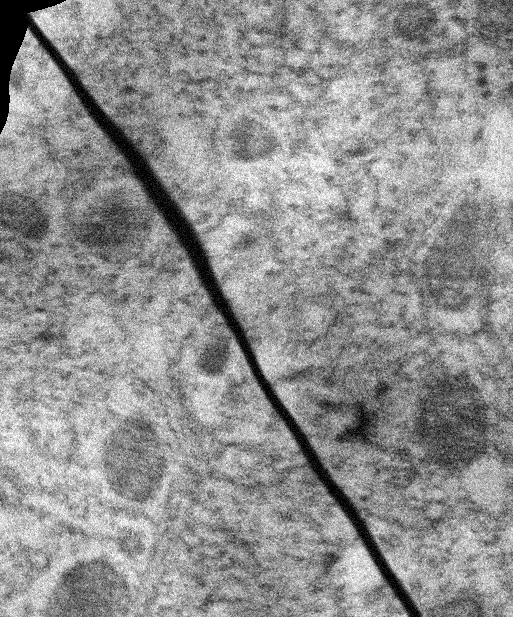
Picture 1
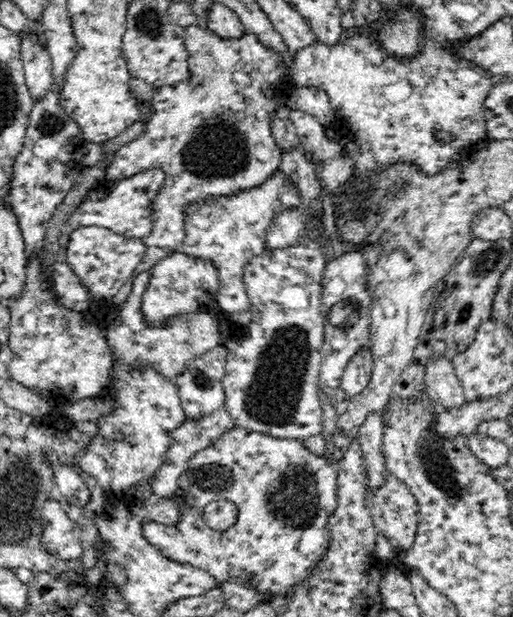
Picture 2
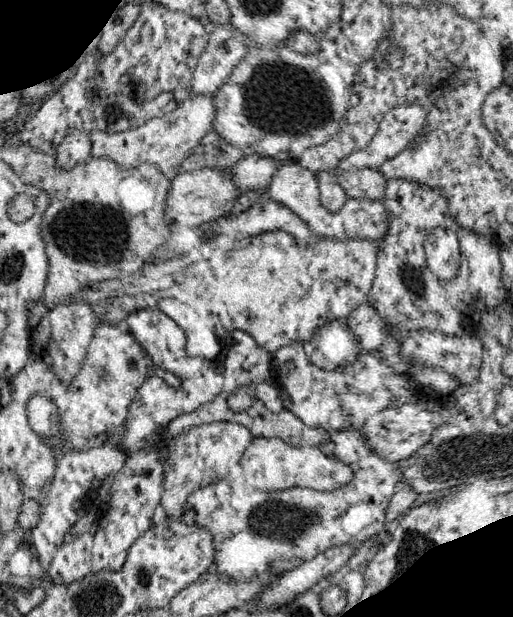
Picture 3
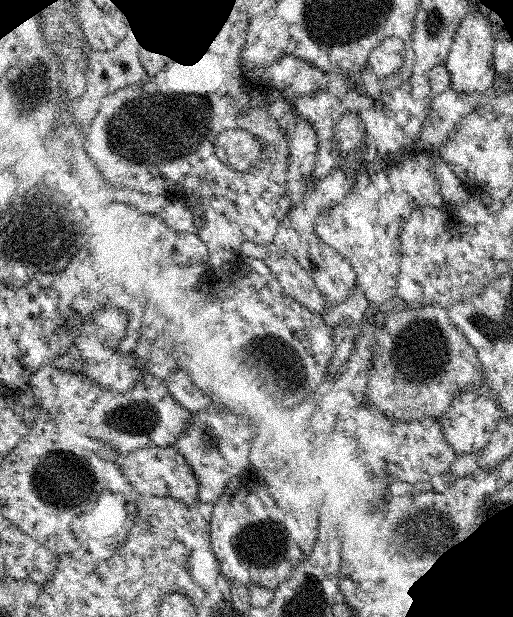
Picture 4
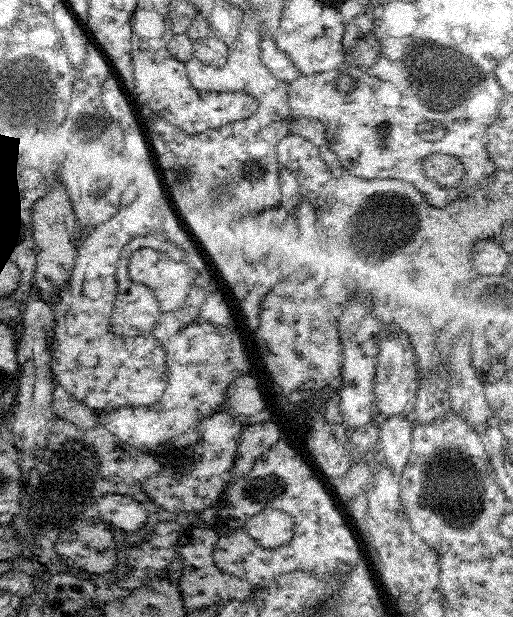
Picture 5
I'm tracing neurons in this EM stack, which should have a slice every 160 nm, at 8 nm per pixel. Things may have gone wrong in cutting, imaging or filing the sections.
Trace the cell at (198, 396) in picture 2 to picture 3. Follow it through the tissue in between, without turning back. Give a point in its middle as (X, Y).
(332, 347)

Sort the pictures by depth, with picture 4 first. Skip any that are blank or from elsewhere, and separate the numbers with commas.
4, 1, 3, 5, 2

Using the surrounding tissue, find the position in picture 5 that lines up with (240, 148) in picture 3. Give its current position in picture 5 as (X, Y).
(425, 408)

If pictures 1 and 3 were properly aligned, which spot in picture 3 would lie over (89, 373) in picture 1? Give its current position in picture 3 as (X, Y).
(129, 154)

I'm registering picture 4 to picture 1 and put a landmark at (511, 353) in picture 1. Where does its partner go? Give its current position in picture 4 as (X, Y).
(66, 109)

